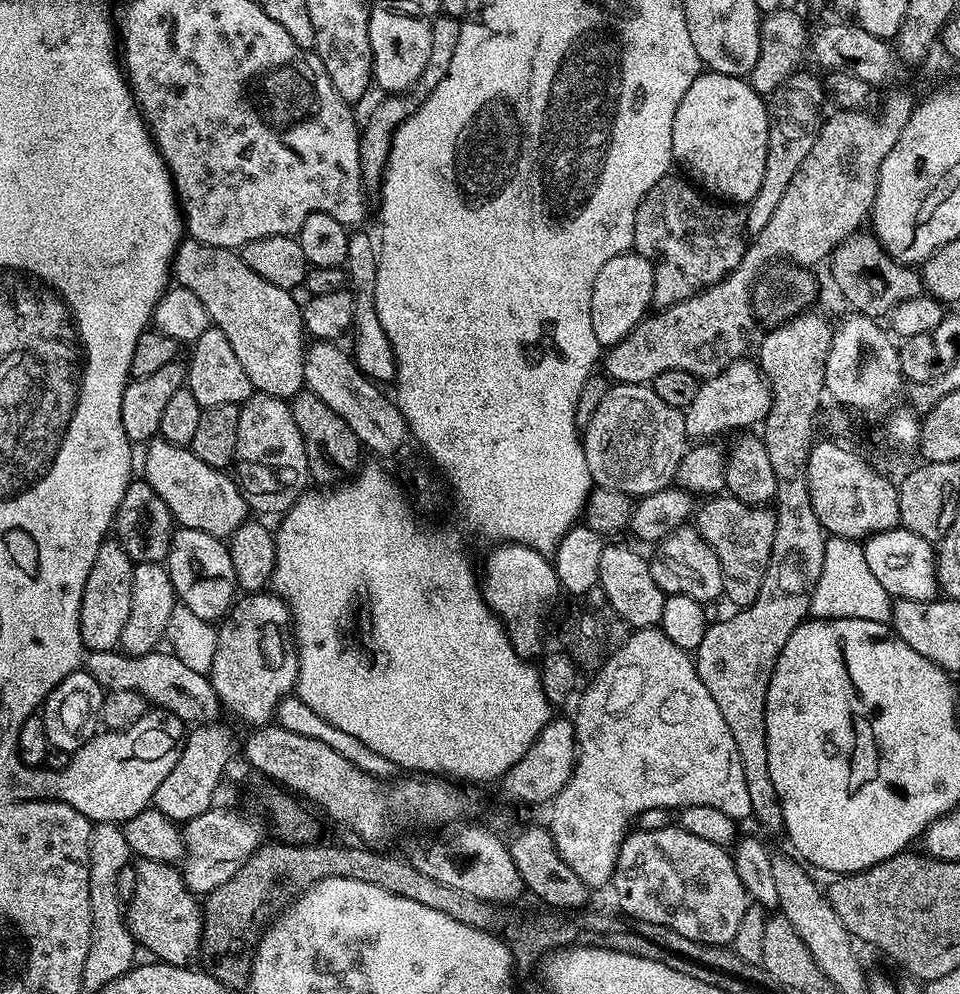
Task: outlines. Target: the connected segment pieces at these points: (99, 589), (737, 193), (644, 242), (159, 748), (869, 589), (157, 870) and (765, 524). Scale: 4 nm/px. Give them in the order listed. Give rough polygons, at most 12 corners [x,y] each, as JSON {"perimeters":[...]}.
{"perimeters":[[[98,546],[80,603],[85,649],[111,652],[130,613],[134,561]],[[701,71],[674,114],[675,163],[744,206],[762,186],[768,109]],[[669,174],[636,211],[661,309],[742,262],[741,209]],[[148,710],[67,757],[90,822],[149,807],[181,749]],[[829,535],[815,619],[887,621],[857,541]],[[139,859],[126,908],[136,942],[187,965],[203,909],[173,866]],[[731,494],[707,499],[697,532],[715,550],[723,595],[756,600],[777,516]]]}

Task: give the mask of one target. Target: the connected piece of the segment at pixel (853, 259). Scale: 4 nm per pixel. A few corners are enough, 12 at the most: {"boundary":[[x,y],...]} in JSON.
{"boundary":[[860,230],[830,255],[831,283],[880,318],[921,295],[919,271]]}

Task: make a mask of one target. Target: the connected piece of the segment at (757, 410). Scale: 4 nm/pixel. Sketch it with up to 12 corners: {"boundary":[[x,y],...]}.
{"boundary":[[741,358],[701,383],[685,411],[691,439],[759,425],[772,395]]}

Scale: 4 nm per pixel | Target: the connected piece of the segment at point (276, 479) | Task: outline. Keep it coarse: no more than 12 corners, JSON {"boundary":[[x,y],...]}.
{"boundary":[[289,401],[239,405],[234,461],[245,497],[283,513],[308,476]]}

